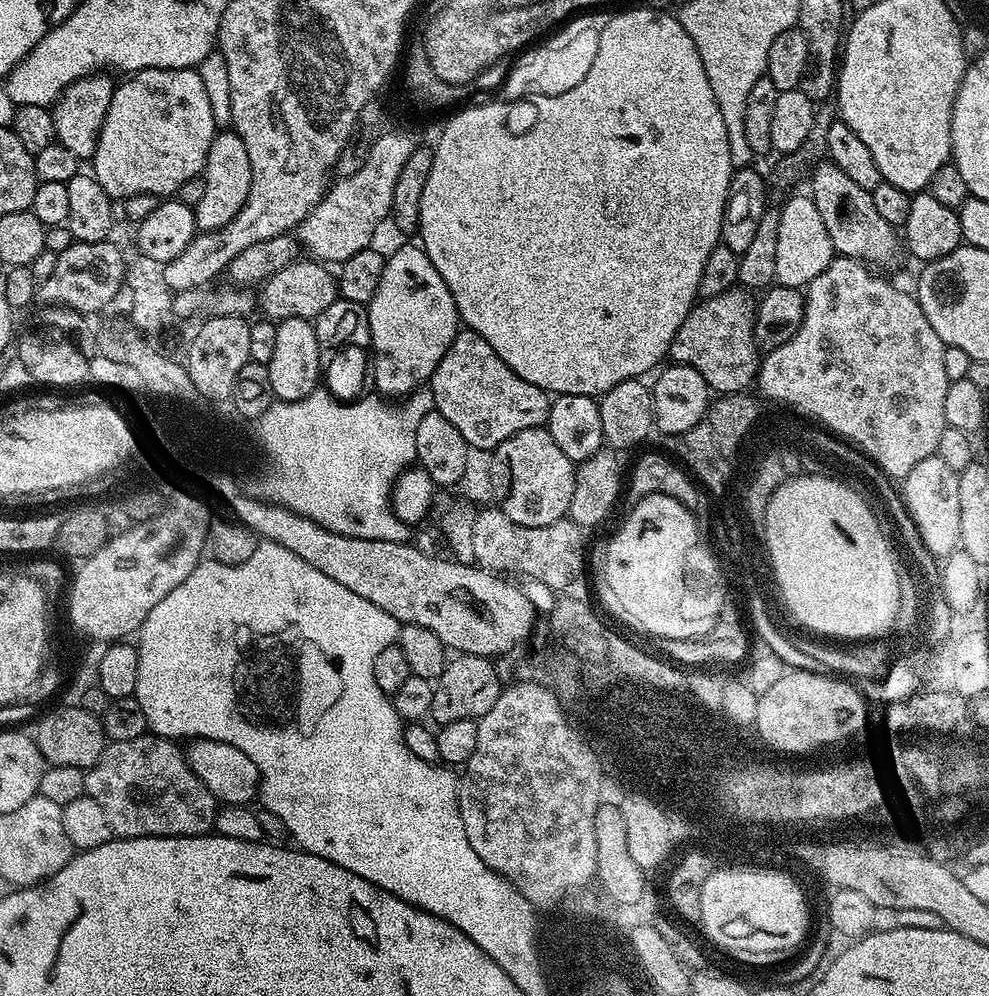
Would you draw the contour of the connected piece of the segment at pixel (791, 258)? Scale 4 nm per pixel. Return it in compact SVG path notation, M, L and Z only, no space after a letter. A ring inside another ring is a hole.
M792 194L784 206L779 209L780 221L778 222L778 252L775 259L776 279L775 283L781 288L803 289L822 270L830 266L834 258L834 251L827 233L826 225L818 212L811 195L796 196Z

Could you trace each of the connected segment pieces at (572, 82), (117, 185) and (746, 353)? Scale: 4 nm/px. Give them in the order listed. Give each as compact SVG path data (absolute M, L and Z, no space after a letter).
M596 10L577 15L546 39L527 49L505 80L501 99L505 103L515 103L533 96L561 96L578 86L594 64L601 32L610 19L608 14L602 13Z
M147 68L121 80L124 81L121 84L119 81L112 89L110 106L90 159L91 175L116 202L123 202L132 195L171 197L184 182L203 173L210 142L214 142L218 131L202 78L196 68Z
M737 286L717 296L701 299L690 310L690 314L678 326L674 342L668 347L671 363L685 364L698 374L716 394L743 393L746 386L740 380L751 381L754 366L759 365L762 356L754 338L754 318L757 301L753 293Z

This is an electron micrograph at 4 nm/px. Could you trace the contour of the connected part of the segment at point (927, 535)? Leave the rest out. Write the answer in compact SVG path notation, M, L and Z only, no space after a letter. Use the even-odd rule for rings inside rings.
M937 455L922 458L922 462L918 462L910 474L902 477L904 507L917 527L921 542L936 558L947 558L960 548L959 481L959 475L950 470L950 466L946 466L946 462L942 462L942 458Z

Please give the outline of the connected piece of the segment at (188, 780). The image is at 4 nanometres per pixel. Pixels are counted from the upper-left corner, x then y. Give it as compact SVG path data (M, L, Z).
M145 734L134 738L132 741L114 741L105 747L102 758L98 758L98 762L93 768L87 769L84 777L84 790L87 796L94 798L94 802L98 802L98 806L102 806L102 810L106 810L106 818L110 818L110 826L113 833L117 837L127 838L130 836L203 836L211 833L216 826L216 816L218 813L218 801L215 794L207 788L202 782L202 778L198 778L198 774L194 774L194 770L188 765L188 757L183 751L180 752L175 748L173 741L166 736L158 736L155 734Z

